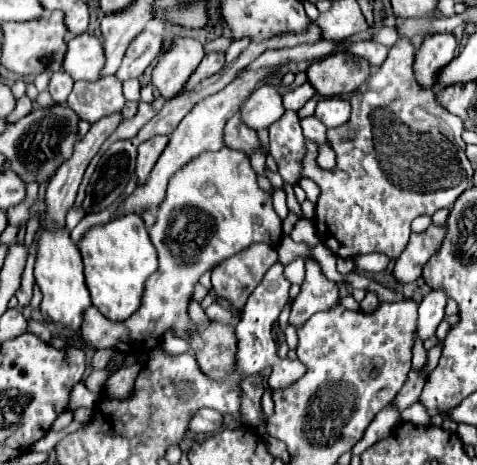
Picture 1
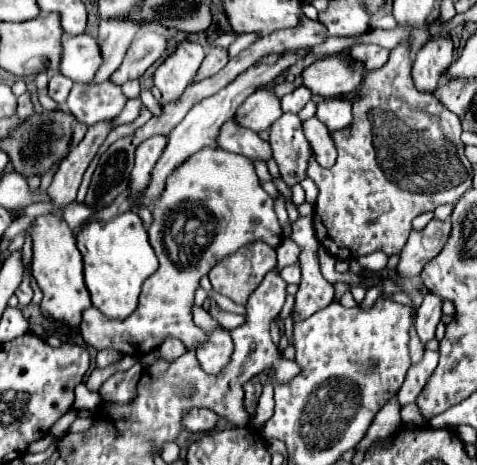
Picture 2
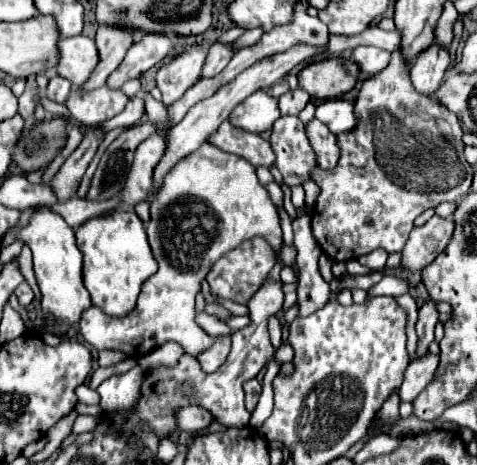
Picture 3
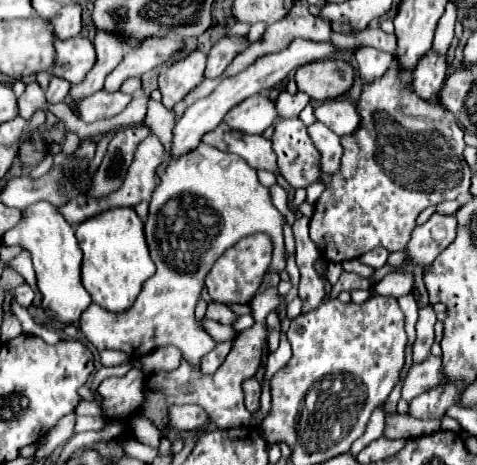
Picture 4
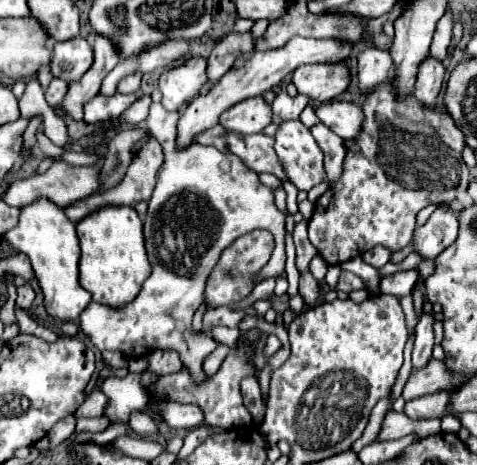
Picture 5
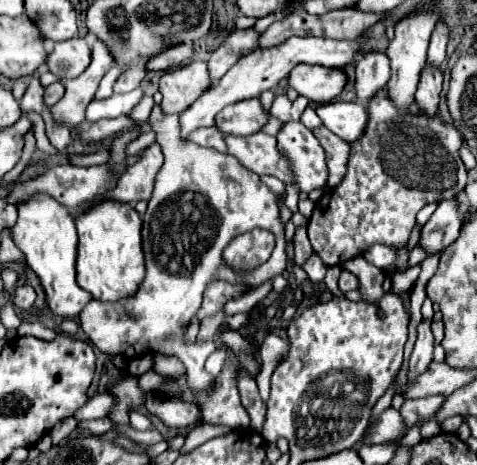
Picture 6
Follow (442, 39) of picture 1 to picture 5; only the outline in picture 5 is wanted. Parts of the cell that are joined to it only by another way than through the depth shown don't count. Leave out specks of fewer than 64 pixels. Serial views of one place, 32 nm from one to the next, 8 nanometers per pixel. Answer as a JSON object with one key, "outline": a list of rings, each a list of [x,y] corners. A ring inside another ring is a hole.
{"outline":[[[428,56],[420,68],[418,68],[418,74],[416,74],[416,84],[414,84],[414,96],[422,102],[422,104],[428,104],[428,106],[434,106],[436,104],[436,98],[442,90],[442,82],[444,82],[444,74],[446,74],[446,68],[440,60]]]}

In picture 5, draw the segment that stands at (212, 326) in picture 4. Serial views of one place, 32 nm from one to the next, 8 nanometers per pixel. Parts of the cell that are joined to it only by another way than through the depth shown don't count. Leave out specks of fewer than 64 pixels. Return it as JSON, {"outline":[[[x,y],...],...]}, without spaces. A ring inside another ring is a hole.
{"outline":[[[212,326],[212,338],[216,342],[222,342],[222,344],[228,344],[230,348],[234,348],[236,340],[240,340],[240,330],[228,328],[228,326]]]}

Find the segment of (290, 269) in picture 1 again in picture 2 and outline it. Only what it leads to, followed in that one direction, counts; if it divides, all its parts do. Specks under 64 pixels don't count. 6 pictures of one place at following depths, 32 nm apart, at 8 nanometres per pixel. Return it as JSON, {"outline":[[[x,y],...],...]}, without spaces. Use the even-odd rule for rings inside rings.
{"outline":[[[296,262],[296,264],[292,264],[292,266],[282,268],[282,276],[284,276],[284,280],[286,280],[286,282],[300,282],[300,278],[302,278],[300,262]]]}

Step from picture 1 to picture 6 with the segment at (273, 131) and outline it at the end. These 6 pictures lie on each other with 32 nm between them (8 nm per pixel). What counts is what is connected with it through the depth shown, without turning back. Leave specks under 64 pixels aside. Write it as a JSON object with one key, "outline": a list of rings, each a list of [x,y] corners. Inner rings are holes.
{"outline":[[[302,122],[282,124],[276,140],[280,154],[290,162],[294,184],[302,192],[312,192],[326,184],[328,168],[324,150]]]}

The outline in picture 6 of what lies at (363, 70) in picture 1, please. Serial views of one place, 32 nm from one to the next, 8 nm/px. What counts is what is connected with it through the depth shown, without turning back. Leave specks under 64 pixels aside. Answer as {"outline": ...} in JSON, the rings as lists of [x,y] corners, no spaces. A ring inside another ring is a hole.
{"outline":[[[298,64],[288,78],[288,84],[302,96],[306,96],[310,102],[324,104],[336,98],[348,78],[342,68],[326,68],[318,64]]]}

